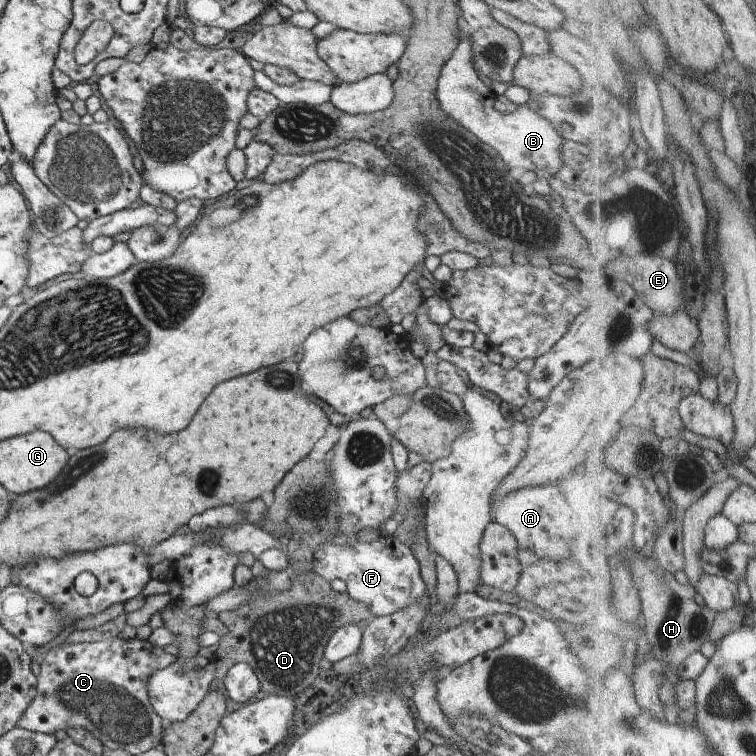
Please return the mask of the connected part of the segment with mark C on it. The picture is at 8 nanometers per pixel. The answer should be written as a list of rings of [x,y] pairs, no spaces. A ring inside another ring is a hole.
[[[116,637],[95,643],[57,645],[41,659],[37,693],[24,714],[21,714],[17,726],[37,733],[54,735],[56,731],[66,730],[68,726],[76,723],[94,734],[106,749],[128,749],[133,755],[153,749],[163,742],[165,725],[153,709],[147,684],[154,673],[169,667],[175,658],[175,655],[166,653],[163,648],[154,646],[149,640],[136,637],[128,640]]]

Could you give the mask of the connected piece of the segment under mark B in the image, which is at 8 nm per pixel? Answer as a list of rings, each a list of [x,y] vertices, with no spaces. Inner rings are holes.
[[[463,35],[458,48],[443,64],[437,81],[437,99],[441,109],[477,136],[484,144],[494,148],[509,168],[548,170],[551,176],[561,174],[564,166],[563,149],[568,146],[558,129],[542,115],[520,105],[514,113],[506,115],[494,110],[495,93],[480,94],[478,76],[470,63],[473,58],[470,37]]]

